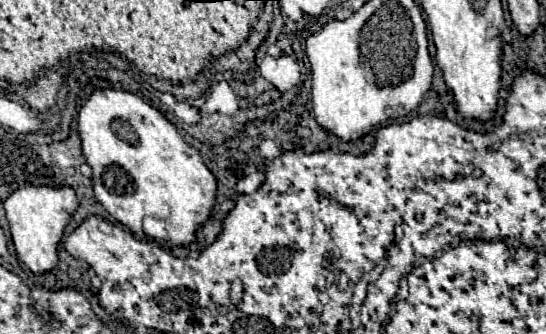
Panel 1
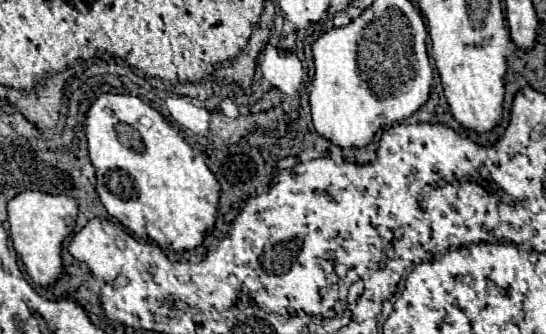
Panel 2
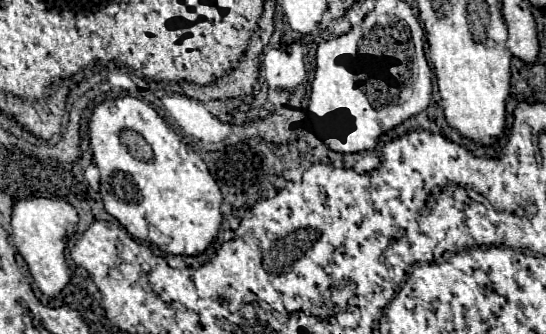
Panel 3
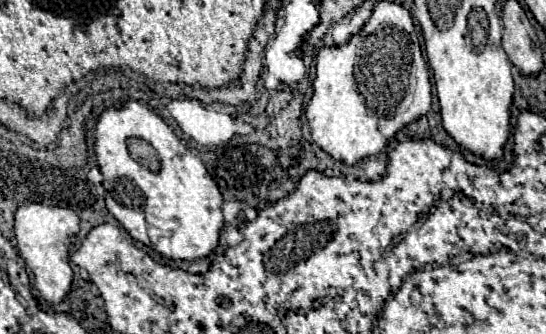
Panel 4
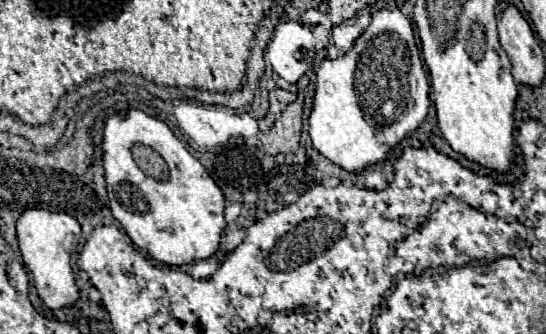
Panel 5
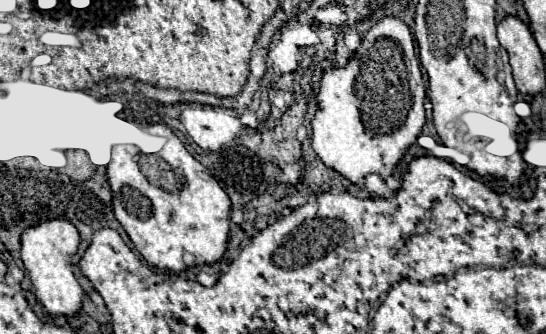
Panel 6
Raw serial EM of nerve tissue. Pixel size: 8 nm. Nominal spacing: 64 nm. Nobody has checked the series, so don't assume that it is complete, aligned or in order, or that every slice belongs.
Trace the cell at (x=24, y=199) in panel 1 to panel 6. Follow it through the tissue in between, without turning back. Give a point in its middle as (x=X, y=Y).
(x=48, y=249)

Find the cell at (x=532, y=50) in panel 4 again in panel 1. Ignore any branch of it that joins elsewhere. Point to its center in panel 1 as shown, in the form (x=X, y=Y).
(x=525, y=12)

